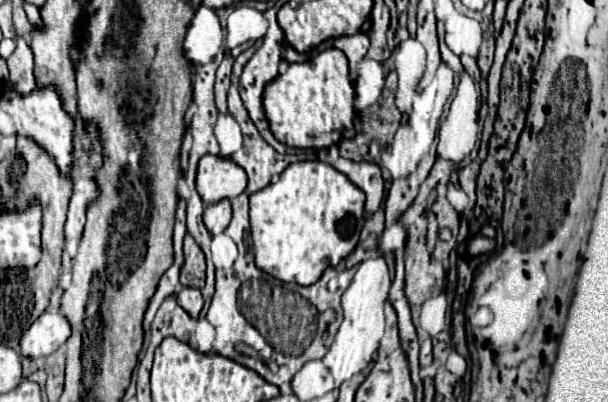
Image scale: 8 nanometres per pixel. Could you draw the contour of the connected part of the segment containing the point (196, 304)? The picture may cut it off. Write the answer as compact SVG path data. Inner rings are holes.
M182 288L178 294L176 294L176 300L178 304L192 316L192 318L198 318L200 310L202 310L202 294L198 288Z

